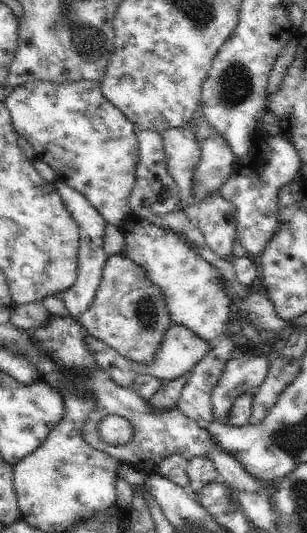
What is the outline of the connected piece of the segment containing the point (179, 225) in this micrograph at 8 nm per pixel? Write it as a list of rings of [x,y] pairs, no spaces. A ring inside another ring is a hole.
[[[148,129],[137,134],[139,140],[139,163],[136,171],[136,182],[129,196],[129,209],[138,216],[149,220],[150,223],[161,226],[165,229],[175,230],[180,233],[186,240],[196,245],[196,251],[200,257],[220,270],[220,273],[228,282],[227,291],[229,296],[238,296],[242,300],[247,299],[252,293],[248,287],[238,284],[236,280],[235,268],[229,259],[219,257],[206,244],[202,231],[190,222],[190,219],[178,208],[179,188],[176,181],[166,170],[165,150],[163,149],[163,138],[161,133]]]

